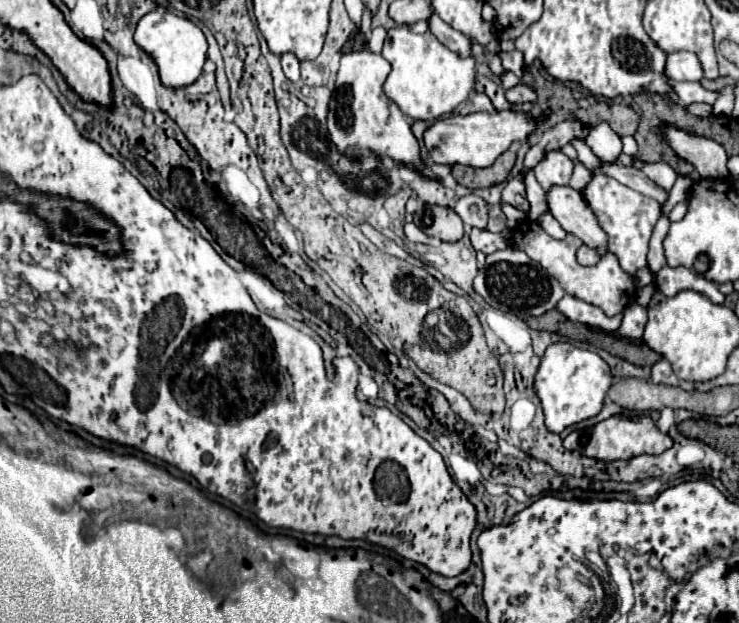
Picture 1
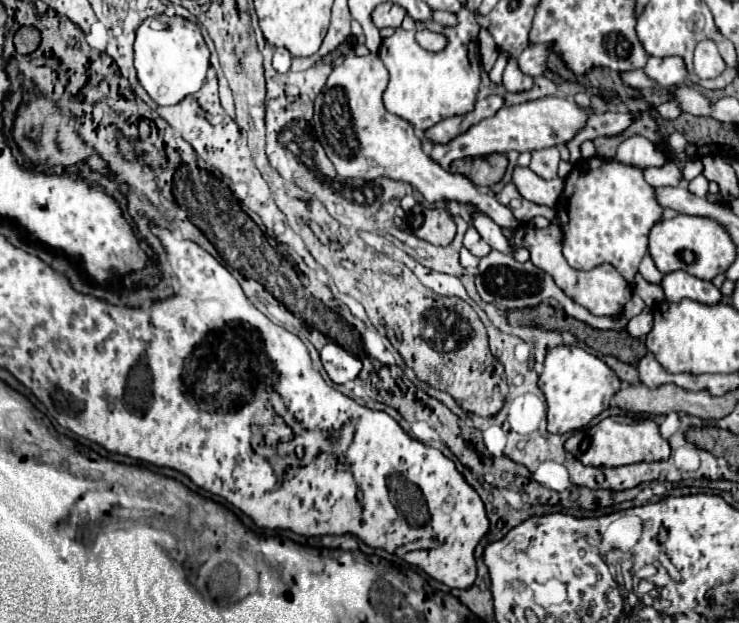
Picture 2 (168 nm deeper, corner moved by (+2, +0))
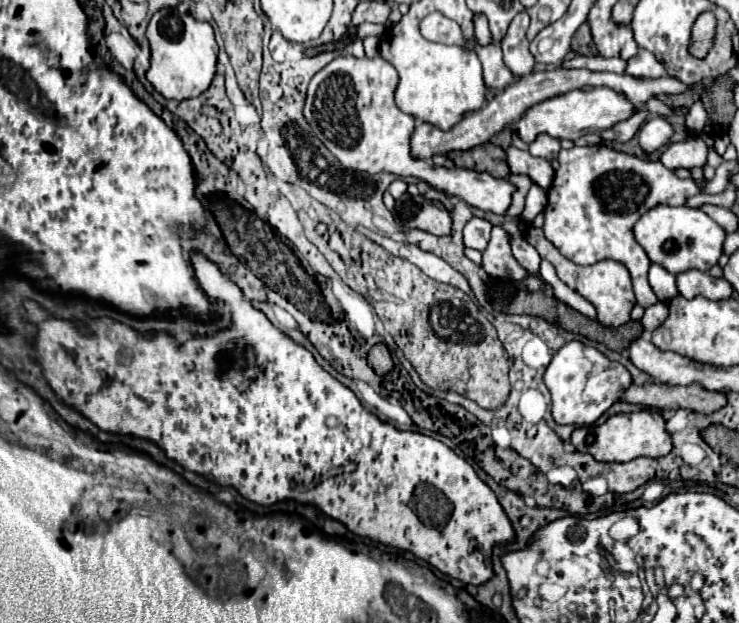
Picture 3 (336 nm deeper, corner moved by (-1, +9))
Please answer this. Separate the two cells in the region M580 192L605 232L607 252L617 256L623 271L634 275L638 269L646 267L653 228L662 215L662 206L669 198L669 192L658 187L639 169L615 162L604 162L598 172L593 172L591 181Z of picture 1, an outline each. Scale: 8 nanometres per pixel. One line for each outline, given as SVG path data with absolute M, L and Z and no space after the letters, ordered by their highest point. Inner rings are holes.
M604 162L604 165L598 169L598 172L609 175L609 177L617 179L623 185L638 191L638 193L655 199L662 206L669 198L669 192L665 191L662 187L658 187L645 173L642 173L635 167L623 166L615 162Z
M593 172L591 181L580 192L605 232L607 252L617 256L623 271L634 275L638 269L646 267L649 242L653 228L662 215L662 205L601 172Z

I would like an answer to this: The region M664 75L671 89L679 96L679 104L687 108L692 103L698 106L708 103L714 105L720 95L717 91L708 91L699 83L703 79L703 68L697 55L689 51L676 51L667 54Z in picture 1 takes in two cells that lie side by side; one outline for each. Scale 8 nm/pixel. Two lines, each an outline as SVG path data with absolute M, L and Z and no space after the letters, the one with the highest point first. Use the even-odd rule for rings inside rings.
M689 51L667 54L664 75L678 82L700 82L704 77L697 55Z
M671 79L666 82L670 84L671 89L679 96L679 104L685 108L692 103L697 103L698 106L708 103L712 106L720 95L717 91L708 91L699 82L678 82Z

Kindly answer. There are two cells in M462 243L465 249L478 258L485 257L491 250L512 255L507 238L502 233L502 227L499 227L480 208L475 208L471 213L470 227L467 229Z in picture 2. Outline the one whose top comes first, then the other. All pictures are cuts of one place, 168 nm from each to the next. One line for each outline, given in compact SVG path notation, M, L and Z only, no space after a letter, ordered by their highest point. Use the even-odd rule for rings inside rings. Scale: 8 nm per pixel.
M475 208L471 213L470 226L473 226L474 230L477 230L477 233L481 235L482 239L489 243L492 250L512 255L512 250L507 238L502 233L502 227L499 227L499 225L497 225L489 215L481 211L480 208Z
M470 226L469 229L467 229L462 243L465 249L468 249L471 254L478 258L485 257L485 255L492 250L489 243L482 239L481 235L477 233L477 230L474 230L473 226Z

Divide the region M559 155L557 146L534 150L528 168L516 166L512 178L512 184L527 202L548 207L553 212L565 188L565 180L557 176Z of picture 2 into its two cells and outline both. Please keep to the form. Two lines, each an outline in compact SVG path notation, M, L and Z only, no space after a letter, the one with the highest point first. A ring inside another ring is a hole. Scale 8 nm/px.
M557 146L534 150L531 152L532 159L528 169L531 169L541 179L556 179L558 177L557 167L560 163L559 155L560 151Z
M518 166L514 168L512 179L512 184L516 185L519 194L527 202L548 207L555 212L565 188L565 180L559 176L556 179L541 179L531 169Z

